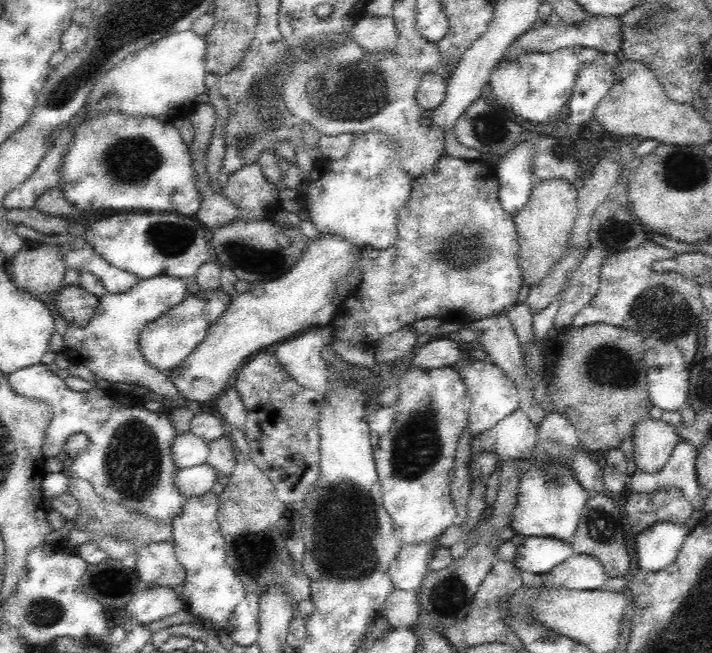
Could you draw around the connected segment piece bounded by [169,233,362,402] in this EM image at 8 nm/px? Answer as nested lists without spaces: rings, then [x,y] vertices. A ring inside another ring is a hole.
[[[320,233],[286,274],[266,282],[249,283],[248,290],[233,297],[224,314],[210,325],[202,342],[175,369],[172,369],[169,377],[179,392],[184,395],[186,400],[196,400],[196,402],[217,399],[249,355],[258,352],[260,348],[274,344],[274,342],[294,337],[296,332],[300,332],[304,328],[324,326],[324,324],[331,322],[336,311],[336,307],[332,305],[332,293],[335,292],[334,284],[340,278],[347,278],[348,272],[354,266],[355,255],[360,254],[360,250],[362,248],[352,244],[344,237]]]

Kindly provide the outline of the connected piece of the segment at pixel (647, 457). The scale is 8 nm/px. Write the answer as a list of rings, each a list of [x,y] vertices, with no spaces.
[[[649,416],[642,418],[634,426],[634,434],[632,434],[631,439],[634,444],[634,457],[637,468],[650,474],[662,471],[663,466],[668,463],[674,447],[682,440],[674,425],[666,423],[662,419],[652,419]]]

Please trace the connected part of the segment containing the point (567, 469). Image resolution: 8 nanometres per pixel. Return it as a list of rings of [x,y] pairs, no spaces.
[[[551,411],[538,425],[536,452],[525,460],[526,472],[518,488],[517,504],[510,527],[526,537],[548,537],[570,543],[574,538],[588,492],[578,483],[573,472],[573,452],[579,448],[578,433],[566,414]]]

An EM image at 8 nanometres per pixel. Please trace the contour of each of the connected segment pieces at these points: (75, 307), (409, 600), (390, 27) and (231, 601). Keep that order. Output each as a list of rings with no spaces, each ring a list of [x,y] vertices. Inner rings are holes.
[[[65,284],[56,296],[57,310],[69,324],[86,326],[93,318],[99,297],[80,286]]]
[[[398,589],[389,595],[381,610],[392,629],[412,629],[421,612],[417,592]]]
[[[364,16],[350,30],[349,39],[366,53],[384,54],[398,44],[398,29],[392,17]]]
[[[209,491],[198,497],[185,499],[182,511],[171,521],[173,527],[172,543],[176,558],[182,568],[185,570],[185,580],[182,586],[184,591],[181,594],[184,610],[189,612],[197,621],[198,626],[202,628],[203,622],[211,622],[216,628],[225,628],[225,624],[233,617],[234,609],[241,603],[245,596],[246,590],[242,582],[236,576],[236,573],[228,562],[226,562],[225,546],[226,541],[224,535],[220,531],[217,520],[219,508],[219,498],[214,495],[213,491]]]

